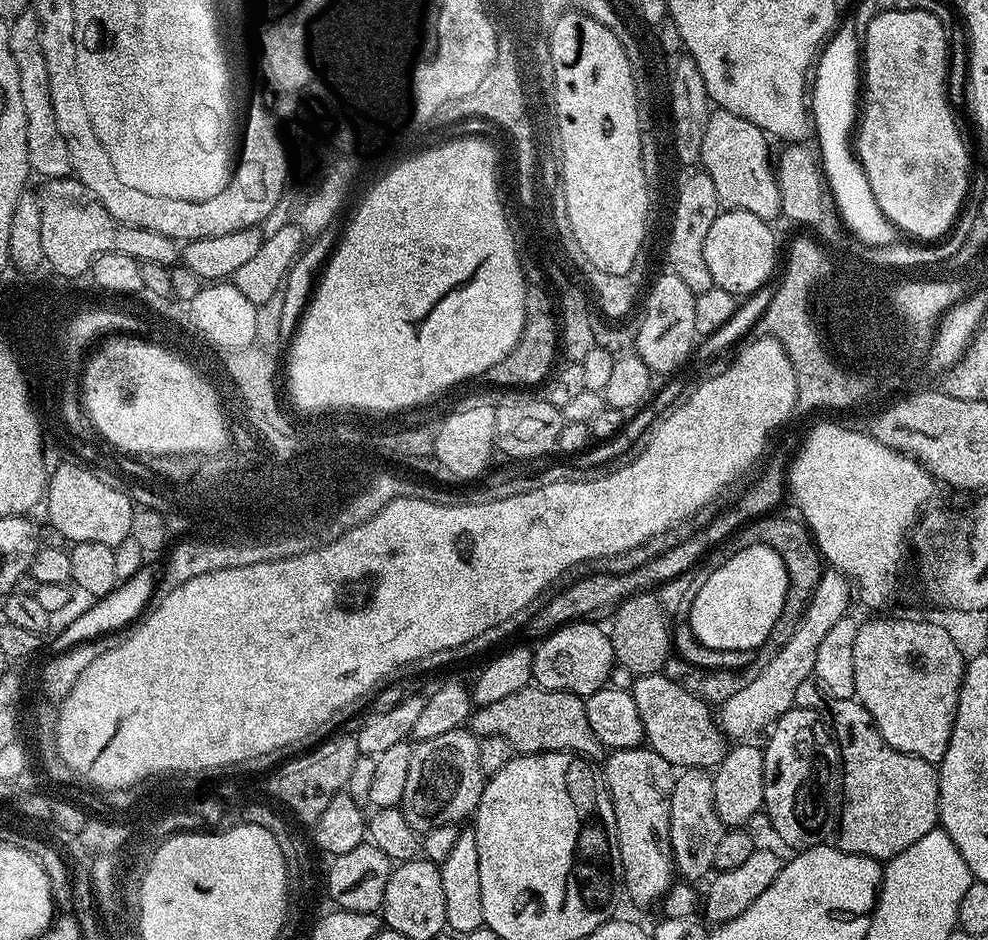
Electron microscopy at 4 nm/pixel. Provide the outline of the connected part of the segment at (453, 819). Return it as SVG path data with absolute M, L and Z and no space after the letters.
M455 728L450 734L421 740L413 747L399 810L416 833L429 832L434 826L460 824L475 813L486 779L478 762L479 745L479 739L471 731Z

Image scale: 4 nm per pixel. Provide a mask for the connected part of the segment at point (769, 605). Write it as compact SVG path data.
M768 545L746 546L718 566L714 574L710 574L703 583L693 604L687 607L688 625L702 646L719 652L752 652L764 643L769 643L776 624L785 615L784 603L788 600L788 592L790 593L790 585L787 570L779 554Z

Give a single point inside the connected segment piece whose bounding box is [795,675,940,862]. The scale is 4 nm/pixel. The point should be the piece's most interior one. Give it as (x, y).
(890, 799)

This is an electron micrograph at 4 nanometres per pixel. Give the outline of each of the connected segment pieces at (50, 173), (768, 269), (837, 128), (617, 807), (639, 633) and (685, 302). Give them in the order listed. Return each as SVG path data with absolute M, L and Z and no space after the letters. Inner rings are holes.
M25 10L11 21L8 29L10 54L18 66L18 82L22 86L22 107L26 110L26 150L28 167L40 178L62 180L73 175L66 138L60 133L54 118L54 106L50 94L50 78L47 76L46 58L40 45L40 20L32 10Z
M724 210L714 218L714 226L710 226L706 234L706 246L702 254L706 254L706 266L710 269L710 278L715 287L726 290L734 297L745 298L772 280L772 271L776 268L776 236L772 233L772 227L769 221L749 212Z
M848 16L848 19L844 21L844 19L841 21L841 24L835 29L835 32L830 36L827 40L827 42L823 45L823 48L821 49L821 52L819 53L819 56L817 57L815 66L814 66L814 73L812 76L812 83L810 86L810 116L812 119L812 128L814 131L814 136L816 132L816 136L818 138L818 156L821 156L822 158L822 168L824 170L824 174L828 180L828 186L827 189L829 190L829 193L831 192L834 194L834 197L832 197L833 204L836 205L837 209L837 215L839 216L839 219L841 220L841 223L847 225L848 229L851 230L852 234L856 235L856 237L860 240L864 240L865 242L868 242L871 248L877 248L882 245L890 245L897 243L900 238L900 231L899 228L894 226L892 222L890 222L886 216L883 214L881 207L878 206L878 200L876 196L874 196L874 192L872 188L870 188L870 182L869 179L866 178L865 170L861 166L859 159L857 158L855 154L854 149L854 142L853 142L853 136L854 136L854 130L857 118L858 118L858 103L860 100L860 32L859 29L856 27L856 22L853 17Z
M647 746L617 748L607 753L608 761L602 767L604 785L614 806L614 822L618 826L618 854L624 867L624 892L636 904L652 904L663 901L674 883L674 865L670 846L670 794L674 790L676 776L670 762L662 754Z
M640 592L636 596L629 596L623 600L611 613L612 628L607 629L608 639L612 642L612 655L615 663L632 671L636 676L649 676L652 672L660 672L663 664L668 660L668 651L673 651L674 641L670 627L670 616L659 595L652 592Z
M665 274L652 284L648 301L644 304L644 317L639 317L637 340L634 352L653 374L672 372L680 368L693 355L698 344L698 333L694 326L694 302L696 296L682 282L682 278Z

